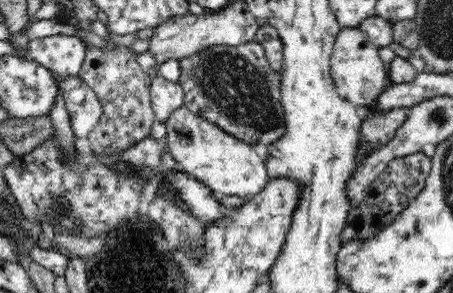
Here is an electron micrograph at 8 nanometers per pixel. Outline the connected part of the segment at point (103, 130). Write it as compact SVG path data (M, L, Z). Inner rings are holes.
M84 38L81 40L85 54L78 76L95 91L103 110L100 121L86 139L87 146L95 154L106 155L126 149L150 136L155 121L150 101L152 77L142 70L138 62L138 52L132 46L115 45L102 48Z

